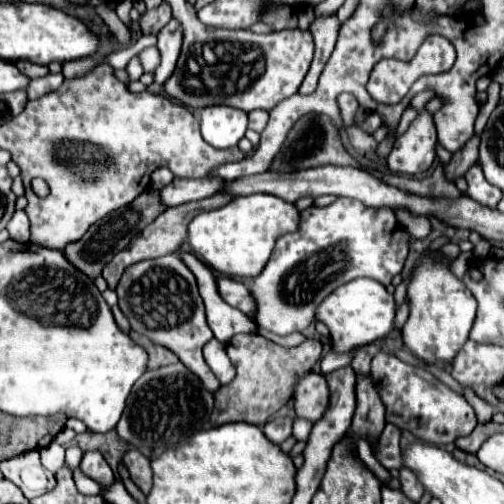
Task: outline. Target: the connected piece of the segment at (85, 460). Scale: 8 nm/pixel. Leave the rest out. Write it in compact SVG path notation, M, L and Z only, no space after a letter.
M98 449L94 451L86 451L84 457L82 457L82 463L80 463L82 471L90 477L94 477L98 483L102 485L110 485L114 481L114 475L112 475L112 469L110 465L106 463L106 459L102 457L102 453Z

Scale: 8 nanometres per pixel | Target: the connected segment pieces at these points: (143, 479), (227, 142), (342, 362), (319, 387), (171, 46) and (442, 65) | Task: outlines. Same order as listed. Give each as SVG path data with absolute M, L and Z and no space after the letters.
M130 449L122 455L120 463L128 469L130 479L142 489L142 493L148 493L152 487L152 469L150 469L150 461L138 451L138 449Z
M206 107L200 111L202 137L216 149L236 147L246 133L248 115L232 107Z
M330 351L330 353L322 359L322 373L328 375L328 373L340 369L340 367L346 367L346 365L350 365L350 359L352 359L352 351L348 351L348 353L344 353L344 355L338 355L338 353L332 353L332 351Z
M306 373L294 385L294 411L296 417L304 417L308 421L318 421L328 407L328 385L324 375Z
M172 19L160 33L158 33L158 51L160 51L160 65L158 69L154 71L154 83L156 85L164 85L166 79L170 77L170 73L174 71L174 65L176 65L176 59L178 59L178 53L180 53L180 45L182 45L182 29L180 29L180 23L176 19Z
M430 35L418 47L414 59L410 61L410 69L408 71L394 71L394 73L398 73L394 77L394 81L398 83L400 89L406 89L420 75L450 71L454 61L456 61L456 53L454 53L454 45L450 43L450 39L446 39L444 35Z

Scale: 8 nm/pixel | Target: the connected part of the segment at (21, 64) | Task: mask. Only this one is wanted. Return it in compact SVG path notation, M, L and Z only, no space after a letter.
M18 61L18 69L28 75L30 79L38 79L38 77L46 77L48 75L48 67L46 65L36 65L30 61Z

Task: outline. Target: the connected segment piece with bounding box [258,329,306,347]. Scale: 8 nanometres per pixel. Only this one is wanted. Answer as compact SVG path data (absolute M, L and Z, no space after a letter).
M259 329L258 332L262 336L266 337L267 339L270 339L271 341L275 342L276 344L279 344L284 347L298 346L306 340L306 337L303 336L299 332L292 333L285 337L278 336L278 335L276 335L270 331L266 331L264 329Z

